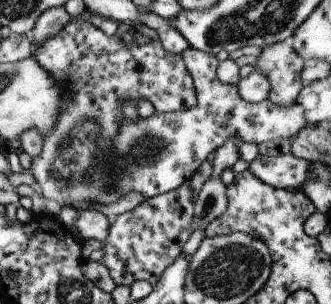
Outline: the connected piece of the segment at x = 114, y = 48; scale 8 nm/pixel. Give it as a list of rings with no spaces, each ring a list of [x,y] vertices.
[[[79,17],[77,19],[73,18],[73,20],[65,25],[54,37],[46,38],[43,44],[39,46],[35,46],[33,44],[33,49],[35,49],[35,59],[40,64],[40,67],[50,76],[51,80],[54,80],[55,84],[60,86],[62,90],[63,96],[70,96],[70,100],[68,104],[58,113],[58,116],[55,119],[54,126],[50,130],[48,134],[43,137],[43,151],[39,153],[38,157],[32,159],[32,165],[28,172],[33,174],[35,177],[35,181],[37,182],[37,187],[40,187],[43,191],[41,191],[44,198],[48,200],[53,200],[57,202],[60,206],[70,206],[75,208],[78,211],[78,214],[81,210],[87,208],[89,203],[108,203],[111,199],[114,199],[113,192],[113,181],[111,181],[111,169],[107,169],[107,165],[103,165],[103,153],[107,153],[107,146],[110,143],[115,143],[117,141],[117,133],[119,133],[119,129],[121,129],[121,123],[125,120],[123,116],[123,105],[125,105],[125,101],[141,101],[141,97],[143,99],[147,99],[147,101],[151,101],[154,105],[157,112],[179,112],[183,111],[183,109],[191,109],[197,103],[197,94],[194,86],[193,78],[189,73],[189,70],[185,67],[183,55],[173,55],[173,53],[167,53],[167,51],[163,51],[163,46],[160,40],[152,40],[151,43],[147,43],[147,45],[138,45],[136,42],[133,45],[125,45],[123,39],[121,38],[122,30],[113,37],[108,37],[103,30],[95,27],[92,23],[87,22],[86,17]]]

